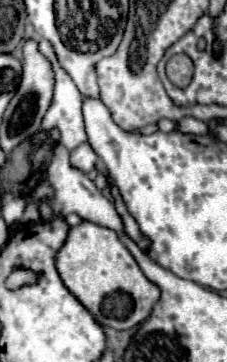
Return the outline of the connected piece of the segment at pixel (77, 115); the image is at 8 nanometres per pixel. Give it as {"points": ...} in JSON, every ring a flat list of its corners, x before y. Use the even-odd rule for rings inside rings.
{"points":[[38,38,38,50,50,60,54,68,54,96,52,104,42,118,42,128,60,130,60,144,68,150,74,150,82,142,86,142,84,120,82,120,82,96,70,76,60,68,52,44,44,38]]}

